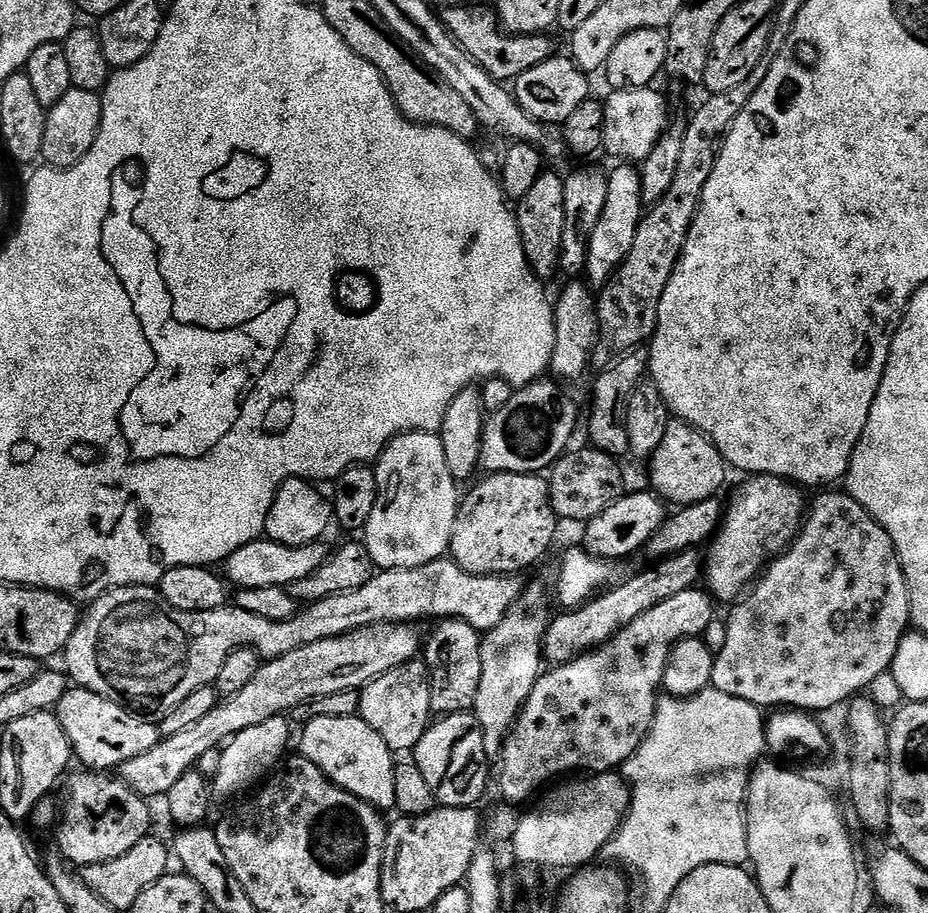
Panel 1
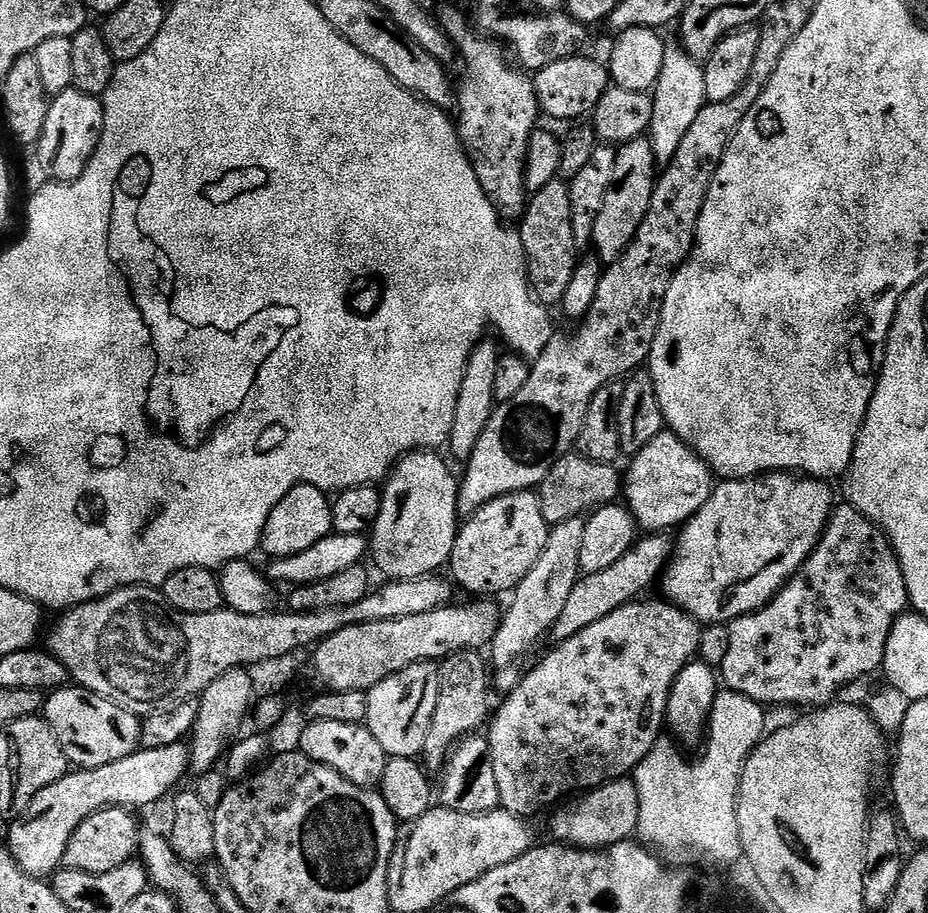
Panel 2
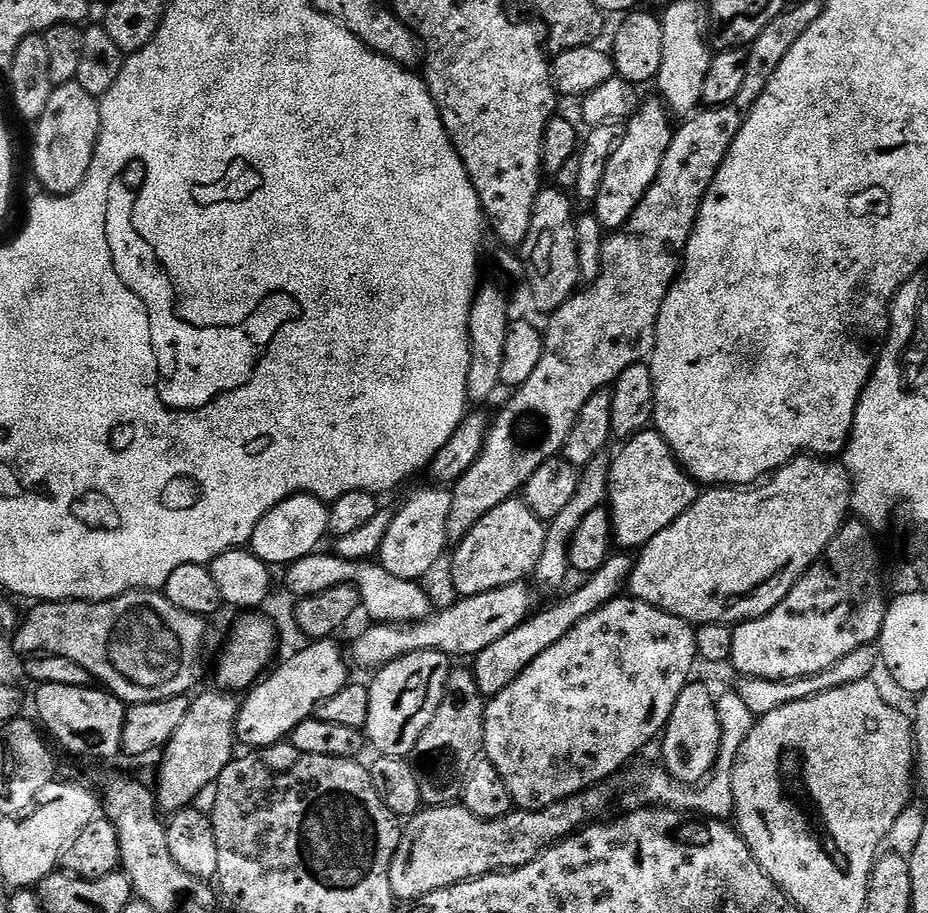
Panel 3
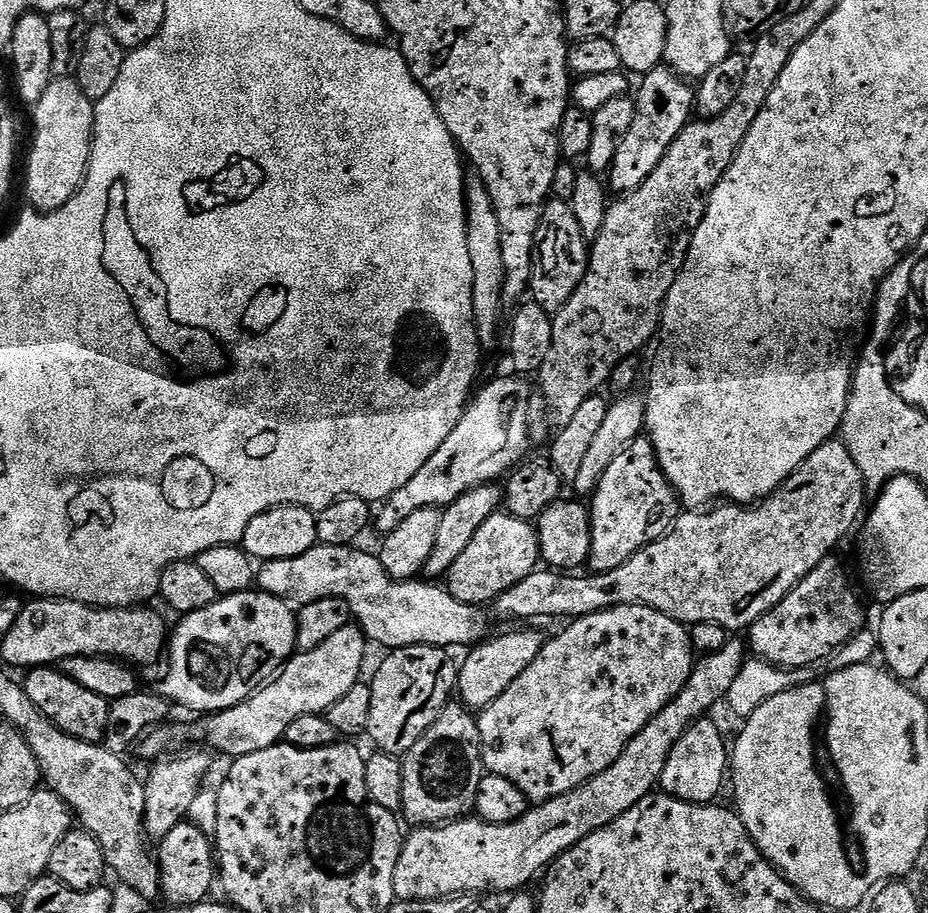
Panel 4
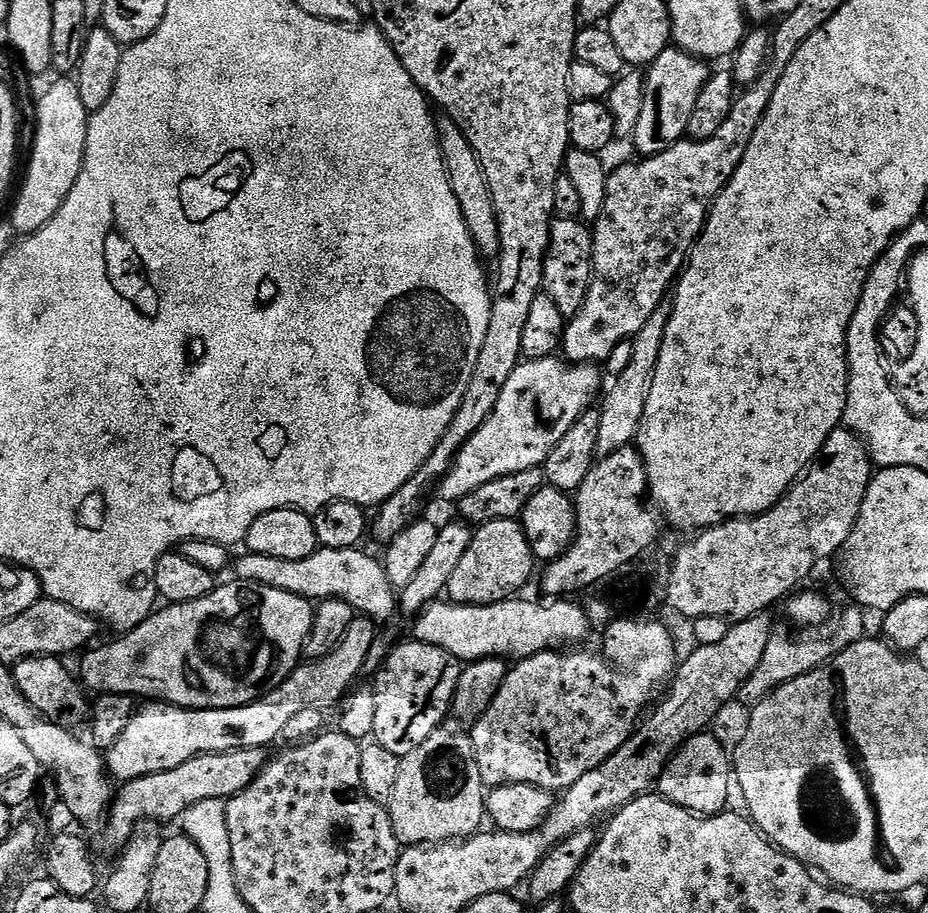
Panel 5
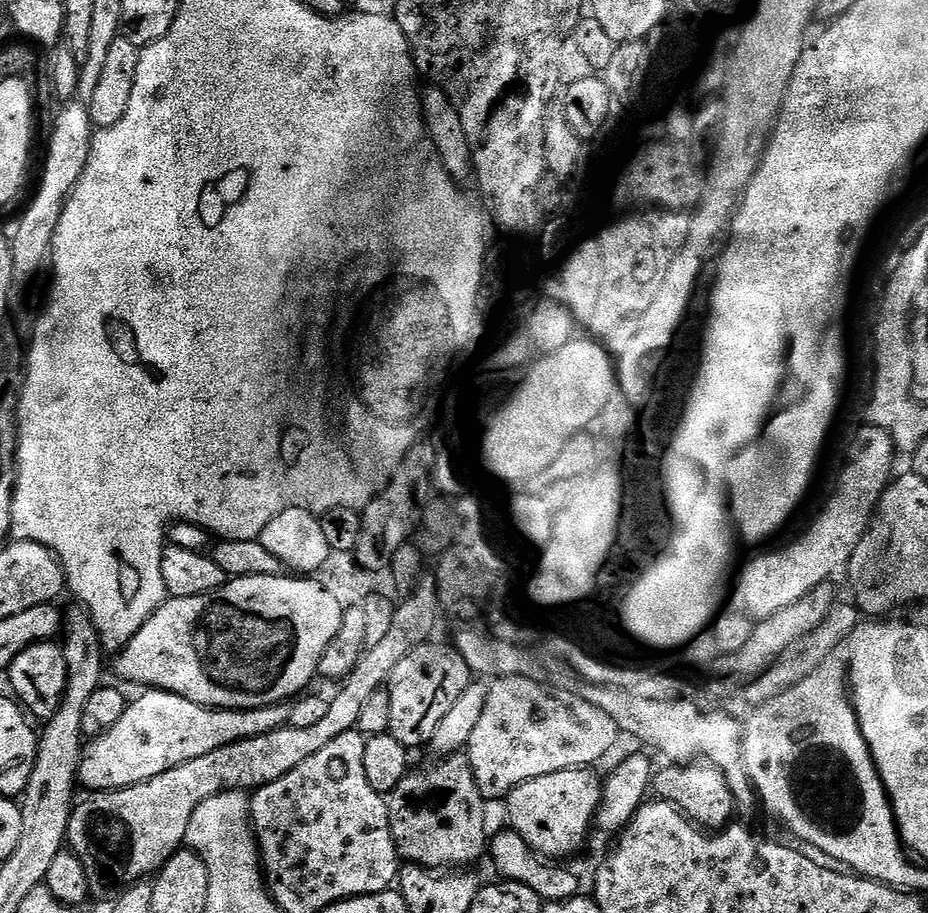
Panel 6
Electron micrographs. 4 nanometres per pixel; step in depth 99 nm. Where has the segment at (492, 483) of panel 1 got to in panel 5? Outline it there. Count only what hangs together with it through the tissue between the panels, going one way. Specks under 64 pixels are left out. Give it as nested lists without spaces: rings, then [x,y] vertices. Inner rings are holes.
[[[495,520],[486,526],[494,536],[516,536],[516,548],[508,540],[473,539],[470,550],[462,558],[462,563],[454,569],[454,575],[446,589],[446,596],[454,604],[493,604],[513,599],[516,592],[532,576],[532,567],[538,564],[530,550],[530,542],[519,520]]]

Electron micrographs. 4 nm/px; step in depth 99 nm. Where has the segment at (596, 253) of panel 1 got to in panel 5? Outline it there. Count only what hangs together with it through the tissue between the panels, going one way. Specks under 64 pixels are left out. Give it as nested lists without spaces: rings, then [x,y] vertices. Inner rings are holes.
[[[669,46],[654,63],[647,65],[644,81],[644,101],[638,126],[632,131],[631,143],[636,143],[641,157],[657,156],[685,139],[698,106],[698,94],[706,86],[710,68],[699,56],[691,56],[675,46]]]

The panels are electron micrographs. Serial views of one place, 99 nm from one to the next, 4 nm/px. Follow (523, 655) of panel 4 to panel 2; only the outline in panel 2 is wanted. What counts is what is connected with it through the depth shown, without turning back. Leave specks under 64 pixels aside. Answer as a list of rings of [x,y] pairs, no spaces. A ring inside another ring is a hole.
[[[644,534],[630,546],[630,550],[626,550],[626,554],[622,554],[622,558],[618,558],[618,562],[614,562],[614,566],[581,575],[566,602],[566,607],[562,610],[562,615],[559,616],[558,622],[552,628],[551,635],[556,636],[557,641],[574,638],[574,634],[578,634],[578,630],[586,630],[586,626],[594,626],[594,622],[606,618],[606,614],[614,614],[614,610],[643,597],[647,593],[644,591],[655,580],[657,583],[661,579],[668,561],[671,559],[673,547],[674,540],[671,535]]]

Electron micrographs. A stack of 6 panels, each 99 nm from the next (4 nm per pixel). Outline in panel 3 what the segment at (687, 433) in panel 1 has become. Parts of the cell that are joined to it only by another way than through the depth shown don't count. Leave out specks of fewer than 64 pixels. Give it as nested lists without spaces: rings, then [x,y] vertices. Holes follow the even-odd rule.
[[[658,431],[640,432],[621,448],[624,449],[616,457],[613,455],[610,460],[606,504],[612,517],[612,534],[615,543],[619,547],[621,544],[624,547],[621,549],[624,550],[632,550],[628,548],[639,550],[646,542],[650,542],[650,538],[654,538],[654,534],[662,534],[662,530],[666,530],[666,526],[670,526],[670,522],[674,522],[674,518],[678,518],[696,501],[698,484],[687,472],[681,469],[675,454]]]

